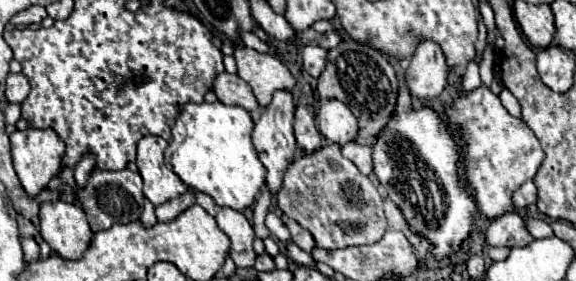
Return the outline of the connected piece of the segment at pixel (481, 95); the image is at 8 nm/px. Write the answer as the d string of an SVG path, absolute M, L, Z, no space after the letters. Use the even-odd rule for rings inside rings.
M486 45L479 68L482 87L470 91L466 97L456 99L452 109L448 111L448 123L466 127L468 131L468 145L466 145L466 155L464 155L466 181L470 183L474 191L480 213L488 219L494 219L514 209L510 201L512 191L518 189L524 181L532 179L544 159L542 147L536 135L532 133L532 129L522 119L512 117L502 107L498 95L494 95L490 90L494 79L494 55L495 46Z

